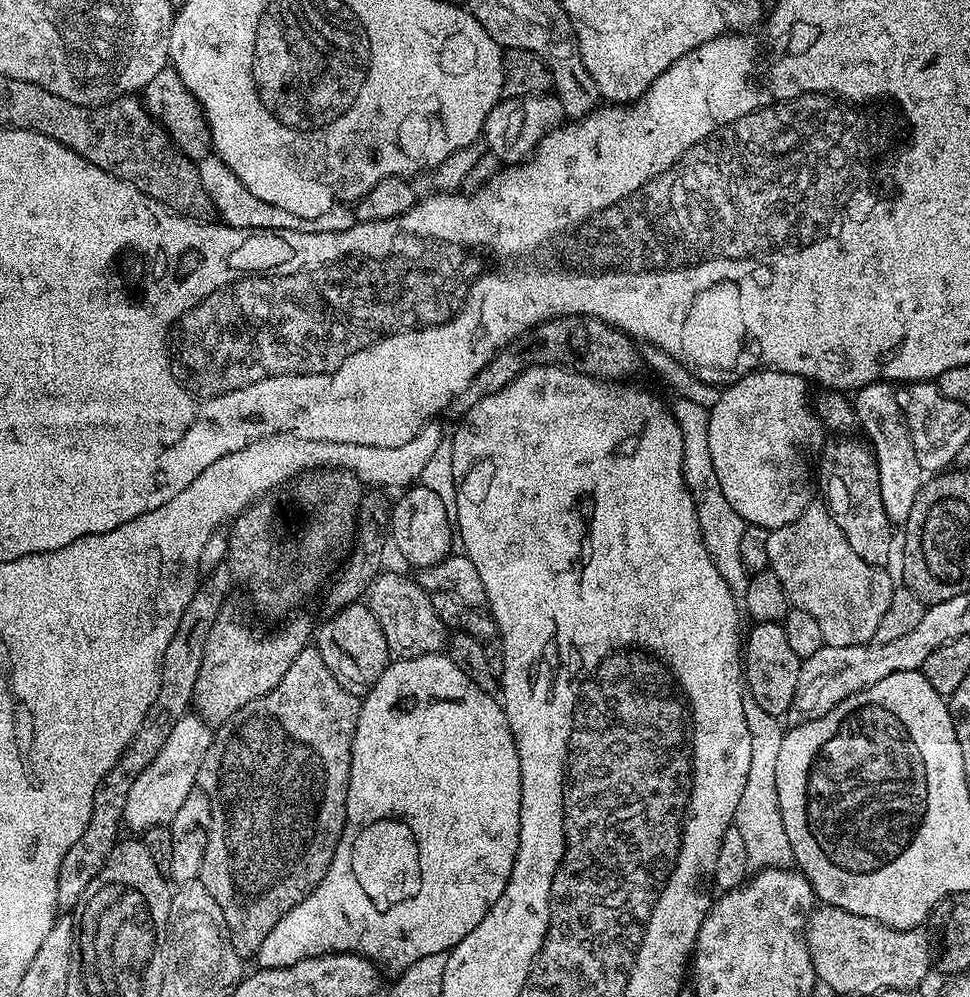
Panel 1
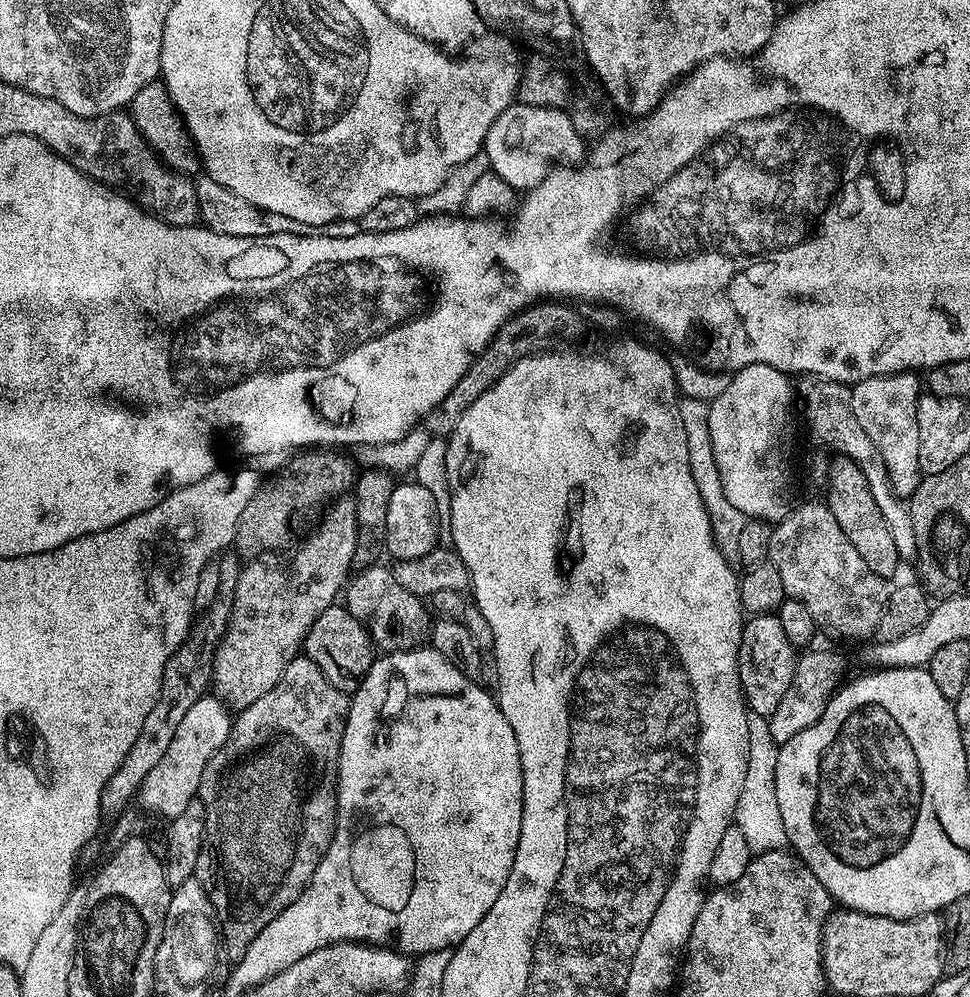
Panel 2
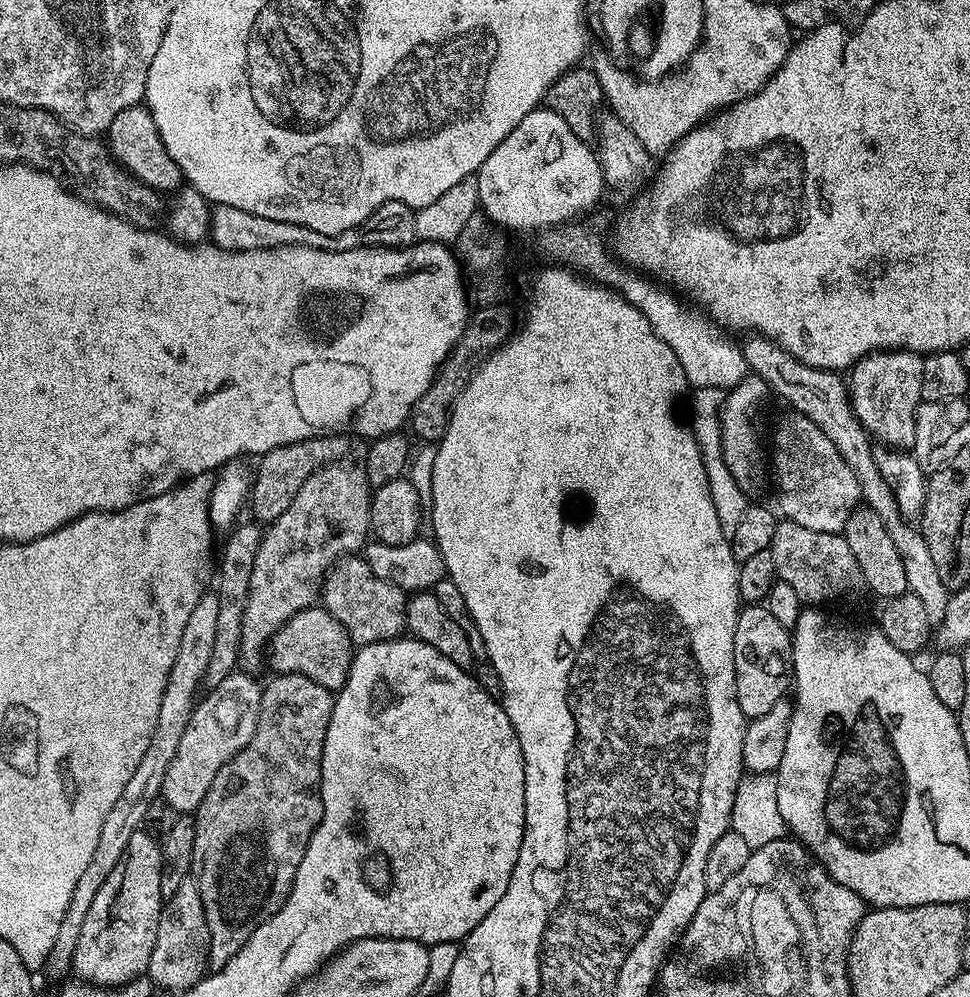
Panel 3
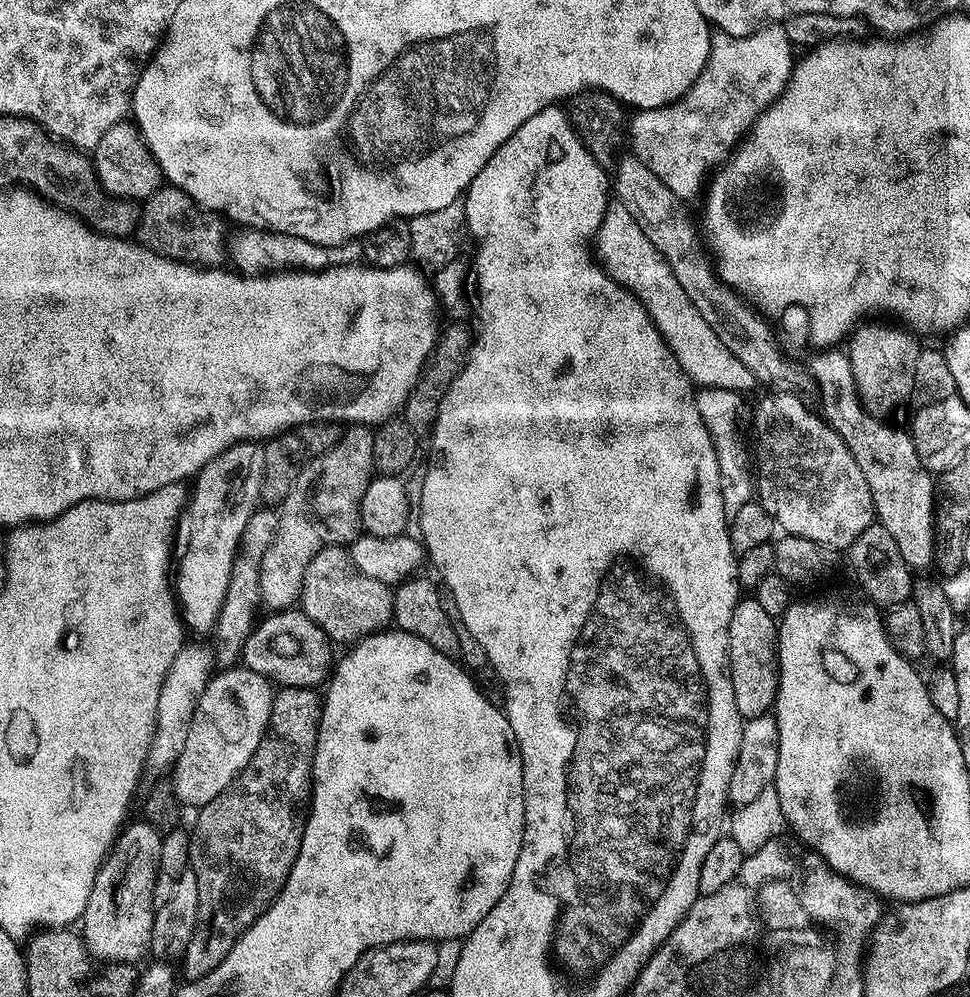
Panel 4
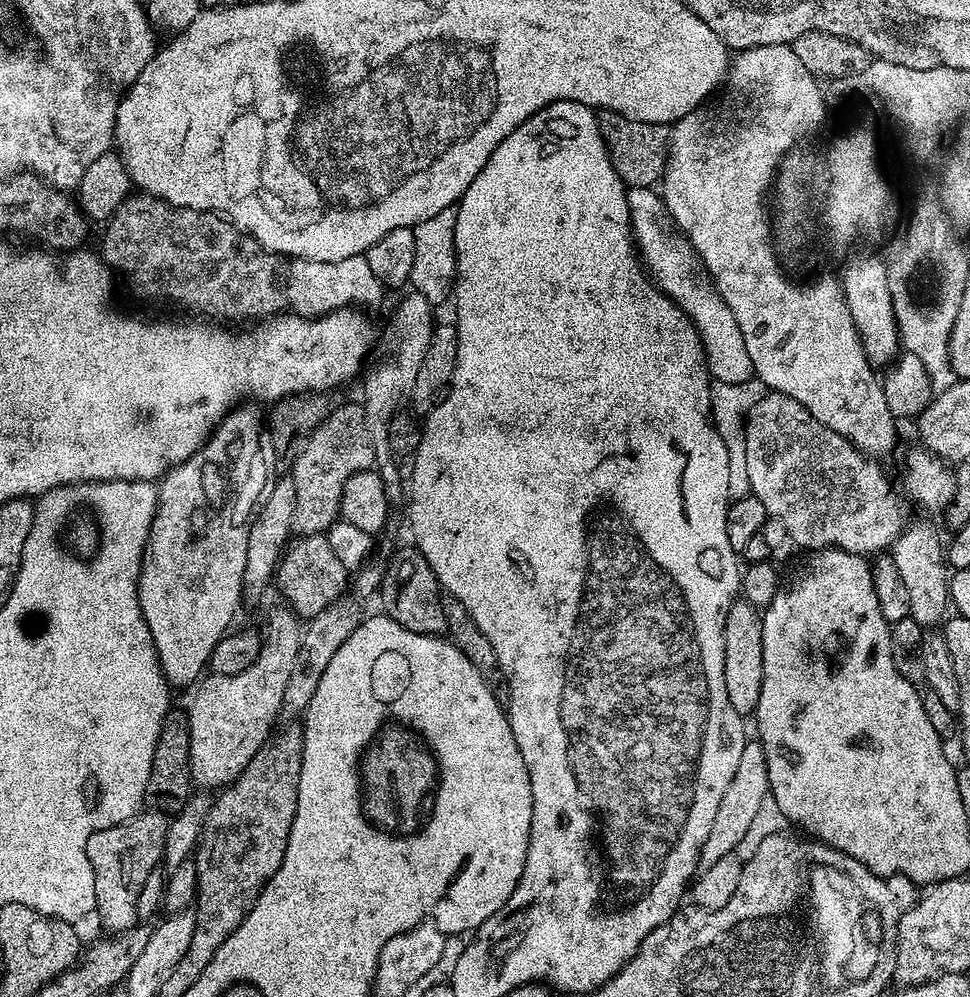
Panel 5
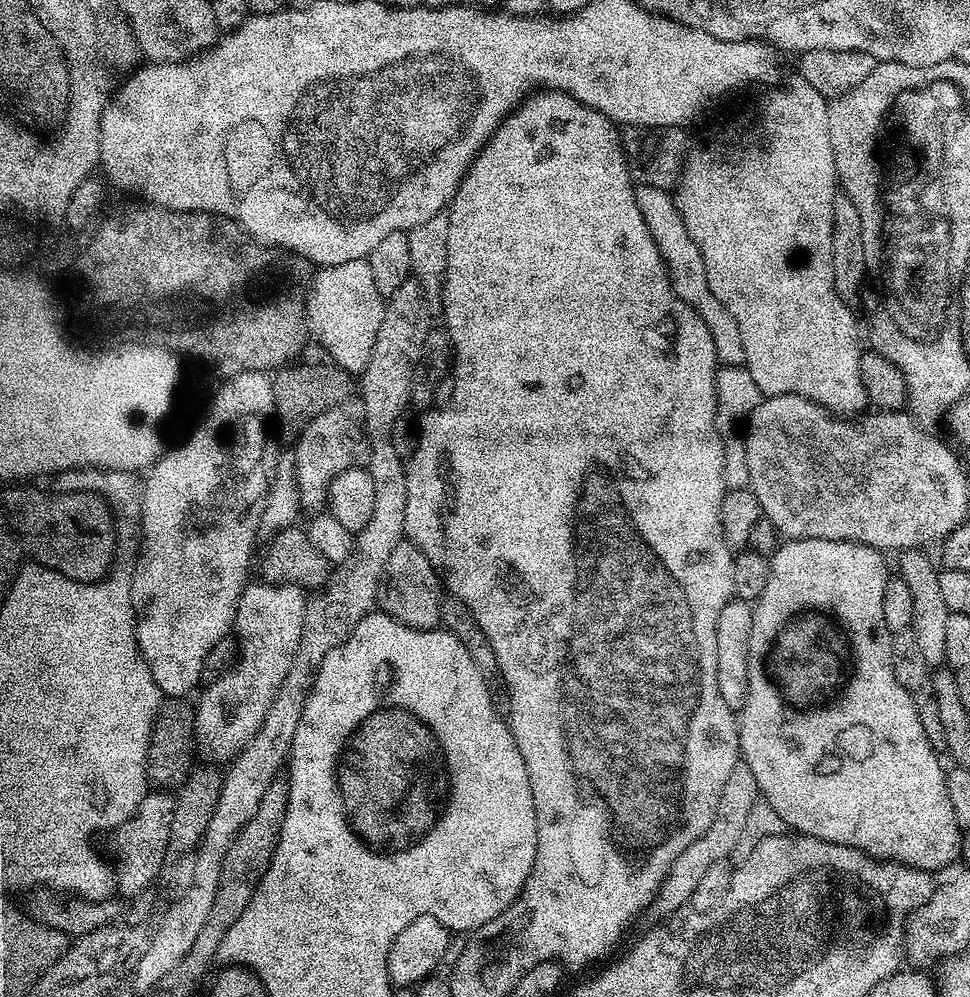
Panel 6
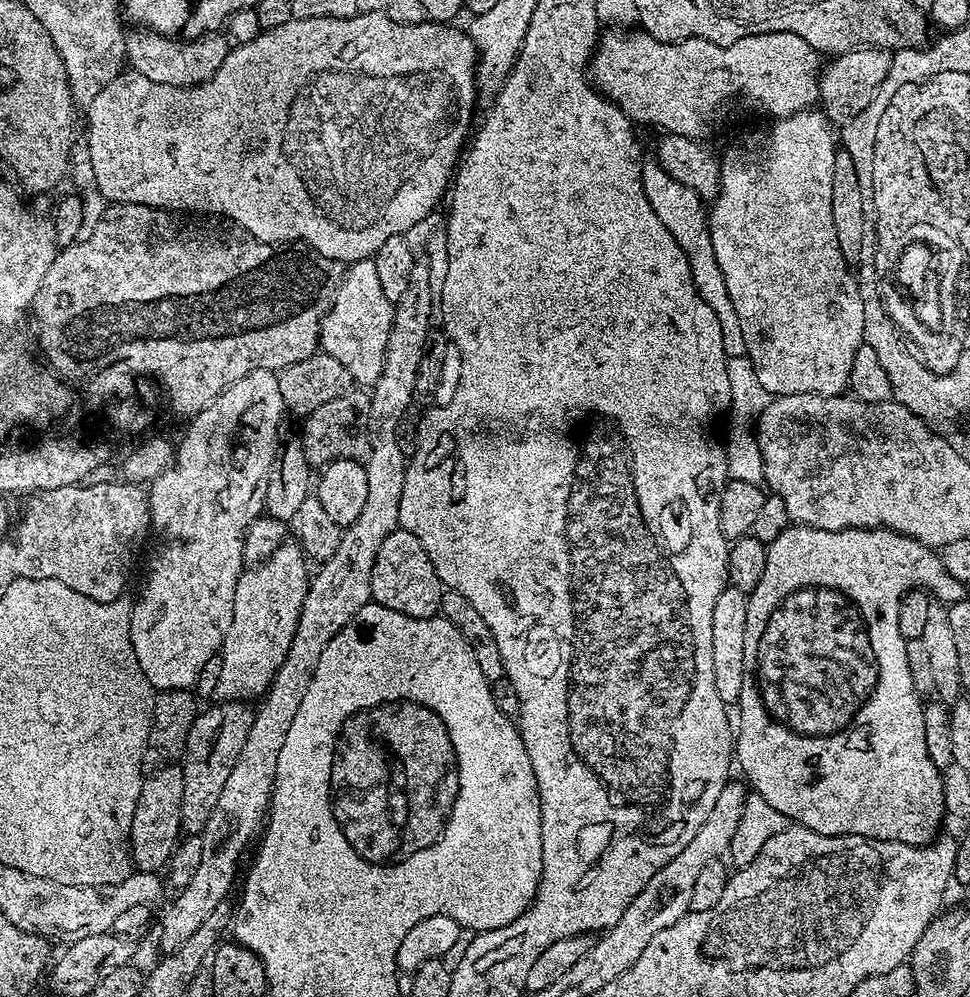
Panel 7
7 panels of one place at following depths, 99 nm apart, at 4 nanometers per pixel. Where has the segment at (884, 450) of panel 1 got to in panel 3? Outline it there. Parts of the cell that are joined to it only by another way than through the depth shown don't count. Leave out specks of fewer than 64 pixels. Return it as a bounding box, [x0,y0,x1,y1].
[847,350,924,450]

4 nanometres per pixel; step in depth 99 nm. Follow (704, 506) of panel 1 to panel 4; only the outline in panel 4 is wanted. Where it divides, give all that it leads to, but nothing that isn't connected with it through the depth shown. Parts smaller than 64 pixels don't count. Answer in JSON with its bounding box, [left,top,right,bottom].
[696,388,754,517]

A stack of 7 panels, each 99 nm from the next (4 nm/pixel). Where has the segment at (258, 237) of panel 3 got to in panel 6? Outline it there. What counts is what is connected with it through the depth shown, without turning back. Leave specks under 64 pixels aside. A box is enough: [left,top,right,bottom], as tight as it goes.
[306,259,385,374]

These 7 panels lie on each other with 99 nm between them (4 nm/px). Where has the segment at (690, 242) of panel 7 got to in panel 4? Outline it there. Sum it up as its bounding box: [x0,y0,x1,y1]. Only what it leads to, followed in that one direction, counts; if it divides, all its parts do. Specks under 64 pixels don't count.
[594,199,757,394]

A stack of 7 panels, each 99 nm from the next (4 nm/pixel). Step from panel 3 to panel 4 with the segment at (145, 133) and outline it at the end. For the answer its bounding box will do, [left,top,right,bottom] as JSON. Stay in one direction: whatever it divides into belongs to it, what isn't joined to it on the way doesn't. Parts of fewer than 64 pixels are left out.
[90,122,162,202]

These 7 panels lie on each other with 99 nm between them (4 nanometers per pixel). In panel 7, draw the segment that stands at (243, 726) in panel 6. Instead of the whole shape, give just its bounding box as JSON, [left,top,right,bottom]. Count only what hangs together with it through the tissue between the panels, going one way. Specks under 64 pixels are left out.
[215,543,310,702]

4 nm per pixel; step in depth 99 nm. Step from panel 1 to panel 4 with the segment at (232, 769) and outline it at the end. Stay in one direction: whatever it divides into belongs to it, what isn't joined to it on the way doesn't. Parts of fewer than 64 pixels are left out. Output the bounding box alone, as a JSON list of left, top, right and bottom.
[182,687,322,981]

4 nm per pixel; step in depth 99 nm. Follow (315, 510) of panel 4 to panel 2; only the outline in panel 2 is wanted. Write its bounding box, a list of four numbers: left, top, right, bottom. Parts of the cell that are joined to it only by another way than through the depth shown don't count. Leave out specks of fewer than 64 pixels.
[212,498,358,708]

